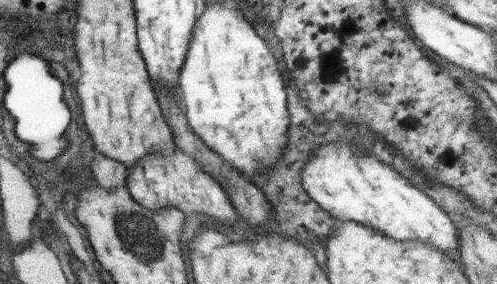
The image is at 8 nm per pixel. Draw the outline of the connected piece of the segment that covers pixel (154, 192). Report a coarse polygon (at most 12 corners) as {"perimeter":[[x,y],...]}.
{"perimeter":[[177,146],[131,167],[128,186],[151,209],[177,206],[228,229],[227,191]]}

